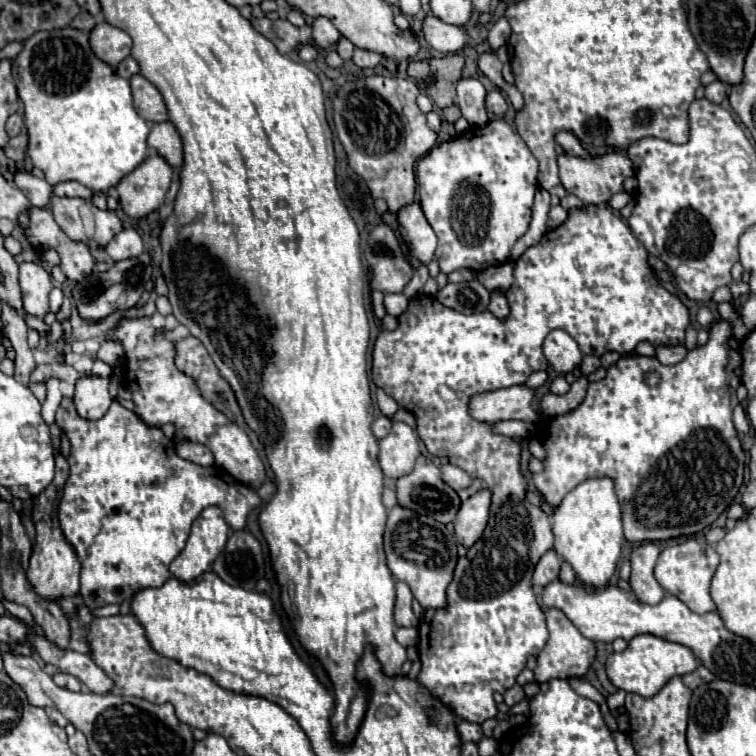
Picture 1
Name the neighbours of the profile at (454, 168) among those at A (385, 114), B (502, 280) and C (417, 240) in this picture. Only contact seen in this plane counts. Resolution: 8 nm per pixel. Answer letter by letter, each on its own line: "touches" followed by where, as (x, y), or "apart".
A: touches (415, 169)
B: touches (493, 265)
C: touches (429, 225)

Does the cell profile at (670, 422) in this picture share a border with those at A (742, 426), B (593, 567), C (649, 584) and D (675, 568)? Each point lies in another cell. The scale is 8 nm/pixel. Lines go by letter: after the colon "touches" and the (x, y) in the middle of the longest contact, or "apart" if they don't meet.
A: touches (733, 422)
B: touches (615, 497)
C: touches (645, 541)
D: touches (684, 537)

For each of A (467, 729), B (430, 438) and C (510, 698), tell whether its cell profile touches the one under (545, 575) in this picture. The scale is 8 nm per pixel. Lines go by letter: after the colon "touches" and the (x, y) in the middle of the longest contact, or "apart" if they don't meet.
A: apart
B: touches (535, 566)
C: apart

